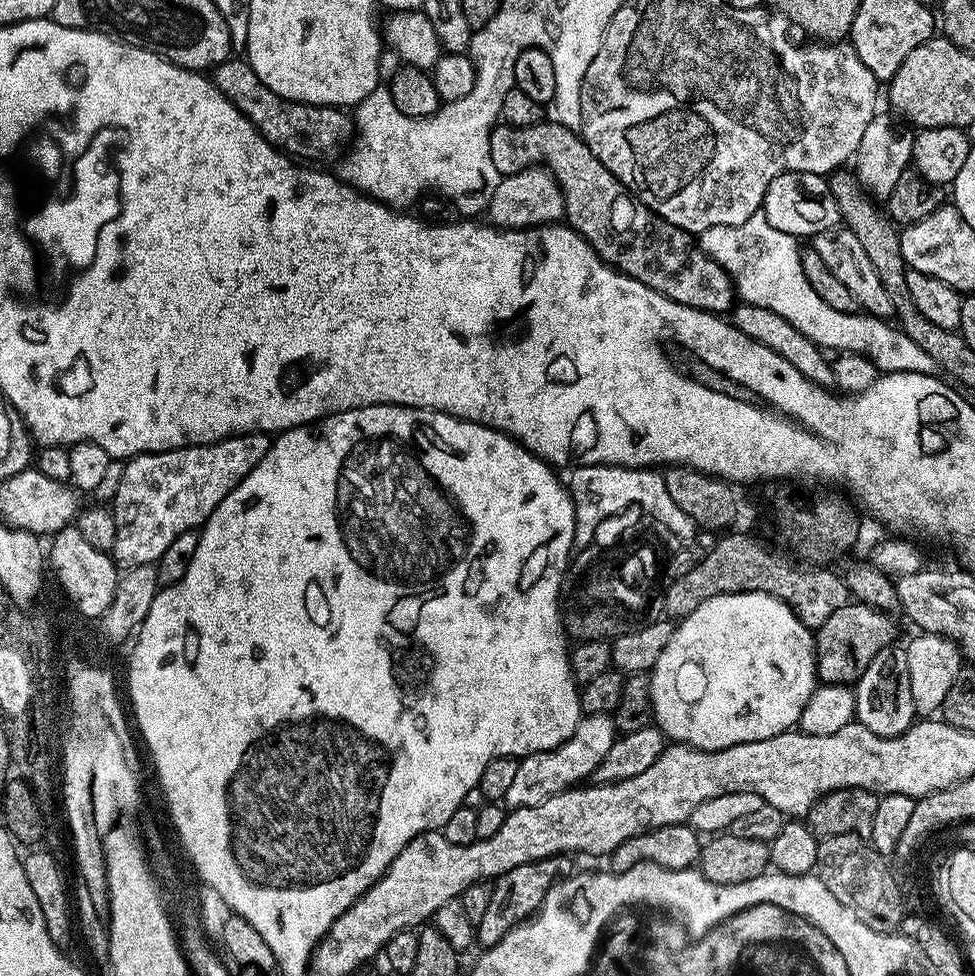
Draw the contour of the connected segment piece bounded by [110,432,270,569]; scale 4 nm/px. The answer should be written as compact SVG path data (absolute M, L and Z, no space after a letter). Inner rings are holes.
M246 432L242 436L230 436L214 444L193 444L191 448L175 448L169 452L143 452L140 456L131 457L122 470L121 482L117 494L111 500L110 507L114 514L114 546L111 555L117 565L125 569L137 568L143 564L155 565L162 558L170 542L178 534L186 534L199 529L210 518L210 514L262 462L268 453L270 440L263 432Z

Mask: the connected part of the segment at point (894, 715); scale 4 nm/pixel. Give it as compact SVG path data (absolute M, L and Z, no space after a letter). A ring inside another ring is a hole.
M889 646L878 650L874 658L866 666L866 670L856 679L855 723L866 726L866 730L874 730L879 736L897 736L913 724L918 713L914 706L914 698L910 694L910 670L908 654L903 647Z

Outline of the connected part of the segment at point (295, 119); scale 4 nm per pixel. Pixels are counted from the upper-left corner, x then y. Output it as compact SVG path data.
M229 58L216 65L214 69L216 89L218 89L275 148L280 149L281 152L293 158L299 158L299 156L301 156L301 158L304 159L301 161L316 162L312 160L334 159L333 161L335 161L337 157L349 147L350 141L354 136L354 120L353 117L352 119L348 117L349 113L347 111L338 108L329 108L327 104L303 104L297 100L282 98L278 94L274 94L274 90L266 87L262 82L262 78L258 78L258 74L254 74L254 70L249 66L247 59L236 59L237 58Z

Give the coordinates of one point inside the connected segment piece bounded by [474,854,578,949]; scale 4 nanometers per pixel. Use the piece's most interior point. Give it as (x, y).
(517, 894)

